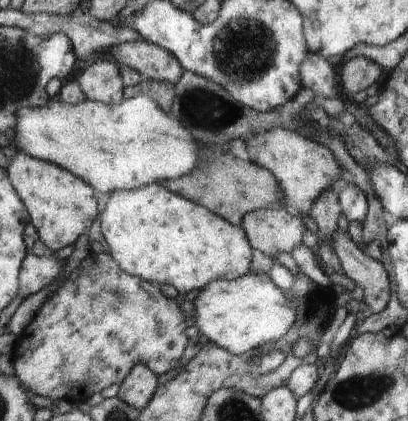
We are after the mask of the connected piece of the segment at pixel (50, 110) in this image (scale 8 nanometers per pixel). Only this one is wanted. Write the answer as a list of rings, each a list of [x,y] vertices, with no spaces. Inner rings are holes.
[[[146,95],[125,98],[117,105],[88,98],[73,105],[57,98],[50,102],[50,106],[21,109],[17,113],[15,136],[16,150],[64,167],[102,194],[137,189],[158,180],[170,181],[197,168],[204,161],[204,158],[200,158],[200,146],[190,138],[186,128]]]

